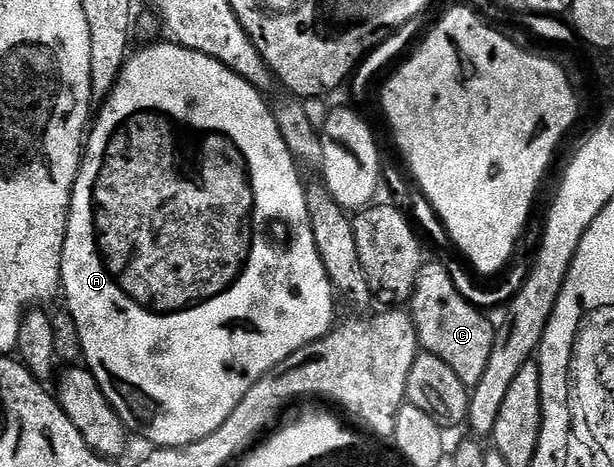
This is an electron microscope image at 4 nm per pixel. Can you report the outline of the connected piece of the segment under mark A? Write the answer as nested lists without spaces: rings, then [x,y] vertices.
[[[167,41],[160,42],[157,46],[148,46],[145,50],[138,51],[137,54],[135,51],[127,59],[112,93],[99,107],[100,115],[97,118],[95,115],[94,121],[91,123],[90,133],[86,138],[86,149],[82,154],[80,172],[76,176],[76,183],[72,189],[72,203],[68,205],[68,231],[64,241],[62,268],[60,269],[62,294],[68,297],[66,309],[74,316],[74,324],[78,324],[78,336],[82,336],[82,358],[87,369],[91,370],[92,375],[96,377],[102,392],[106,392],[106,400],[110,400],[110,404],[120,413],[120,418],[129,431],[136,433],[137,430],[146,441],[153,442],[151,445],[156,448],[185,446],[191,442],[200,442],[206,436],[210,436],[210,432],[222,428],[222,424],[226,424],[230,412],[234,412],[234,408],[238,408],[242,396],[246,396],[246,392],[250,392],[250,388],[254,388],[254,384],[258,384],[258,380],[262,380],[262,376],[266,376],[274,367],[282,364],[282,360],[294,356],[294,352],[298,352],[298,348],[302,348],[308,342],[318,341],[319,338],[324,337],[329,330],[333,329],[334,321],[332,322],[332,317],[336,314],[337,302],[334,297],[332,282],[326,276],[326,268],[322,264],[322,256],[318,252],[318,244],[314,240],[312,221],[308,211],[306,182],[300,179],[298,171],[292,170],[294,159],[286,140],[281,139],[282,132],[278,132],[273,107],[271,105],[268,107],[264,103],[263,96],[265,95],[259,89],[248,83],[243,76],[233,72],[230,67],[223,66],[218,60],[203,55],[200,51],[188,50],[175,41]]]

